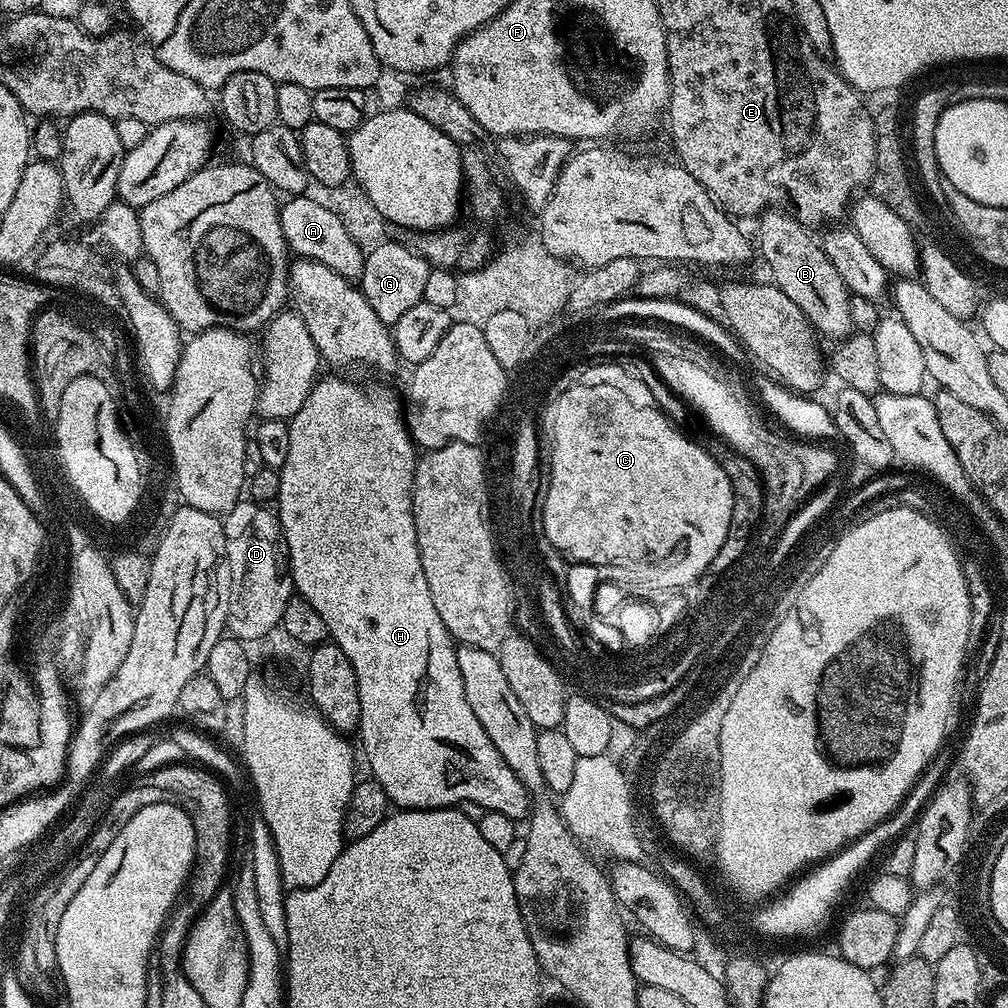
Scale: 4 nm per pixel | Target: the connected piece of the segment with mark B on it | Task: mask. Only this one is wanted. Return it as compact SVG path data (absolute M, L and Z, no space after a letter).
M770 208L761 212L758 223L760 223L758 256L761 256L768 263L768 268L772 271L771 283L780 288L782 294L786 294L786 298L790 298L790 302L794 302L800 307L802 314L806 314L806 318L821 337L843 338L849 335L854 328L850 314L850 302L848 301L850 293L848 287L842 282L842 278L838 278L838 270L834 270L830 258L826 258L826 254L820 248L819 239L815 235L812 237L808 233L811 231L805 225L799 224L789 212L778 208Z

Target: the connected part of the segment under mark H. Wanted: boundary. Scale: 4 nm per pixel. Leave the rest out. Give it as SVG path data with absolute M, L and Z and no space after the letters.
M325 375L323 378L317 379L316 385L312 387L310 394L306 398L306 402L302 402L302 410L298 410L298 414L294 414L291 420L288 421L290 451L286 453L286 462L278 470L280 473L280 495L278 497L280 508L278 507L278 517L280 528L283 532L284 546L287 548L288 566L291 571L295 591L303 600L310 602L310 606L314 606L314 610L318 610L318 614L322 617L322 622L326 622L326 630L328 631L331 643L337 644L342 650L342 654L346 654L346 658L350 658L350 666L354 666L354 678L358 678L358 702L362 706L358 737L360 736L360 744L364 747L364 756L368 759L368 768L372 771L369 772L371 779L378 781L382 786L382 790L386 790L389 801L400 810L407 810L409 808L451 808L453 806L459 806L459 804L465 801L473 801L478 802L478 805L482 806L485 812L501 812L502 814L506 814L506 818L517 822L523 821L528 814L526 804L524 808L524 796L526 797L525 786L516 777L514 770L510 770L510 766L506 766L506 762L503 760L502 754L498 754L494 742L490 742L490 738L486 738L486 730L482 730L482 722L478 722L478 714L474 714L474 710L470 710L470 702L466 702L466 690L462 690L462 674L458 674L457 645L454 643L452 635L446 630L446 626L442 626L442 618L438 618L438 610L434 610L434 598L430 598L430 586L426 586L426 574L422 574L422 558L418 554L418 538L416 537L414 514L412 513L412 487L414 486L418 449L412 442L412 436L408 432L408 425L404 422L401 401L396 401L384 388L378 389L377 392L367 392L366 389L359 388L358 385L351 384L348 380L343 380L340 377L343 375L328 375L332 376L326 377L327 375Z

